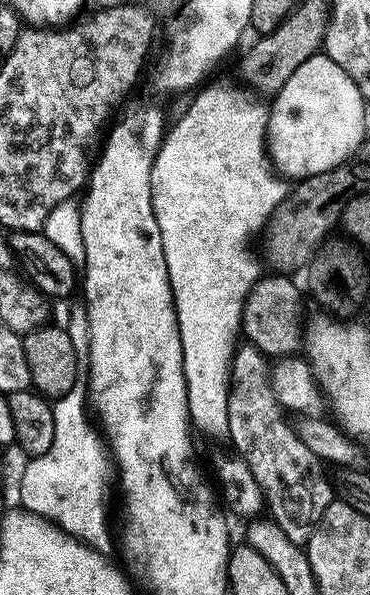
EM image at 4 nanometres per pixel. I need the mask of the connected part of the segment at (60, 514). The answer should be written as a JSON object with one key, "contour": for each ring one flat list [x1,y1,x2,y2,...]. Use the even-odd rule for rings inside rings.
{"contour":[[77,374,74,386,66,395,57,398,54,409,54,443,46,454,31,458,20,481,21,506,28,512,36,513,55,522,72,537,91,545,92,548,105,548,108,539,106,527,106,513,104,511,104,483,106,481,106,463,108,459,103,442,97,430,87,425,88,412,87,376]]}

